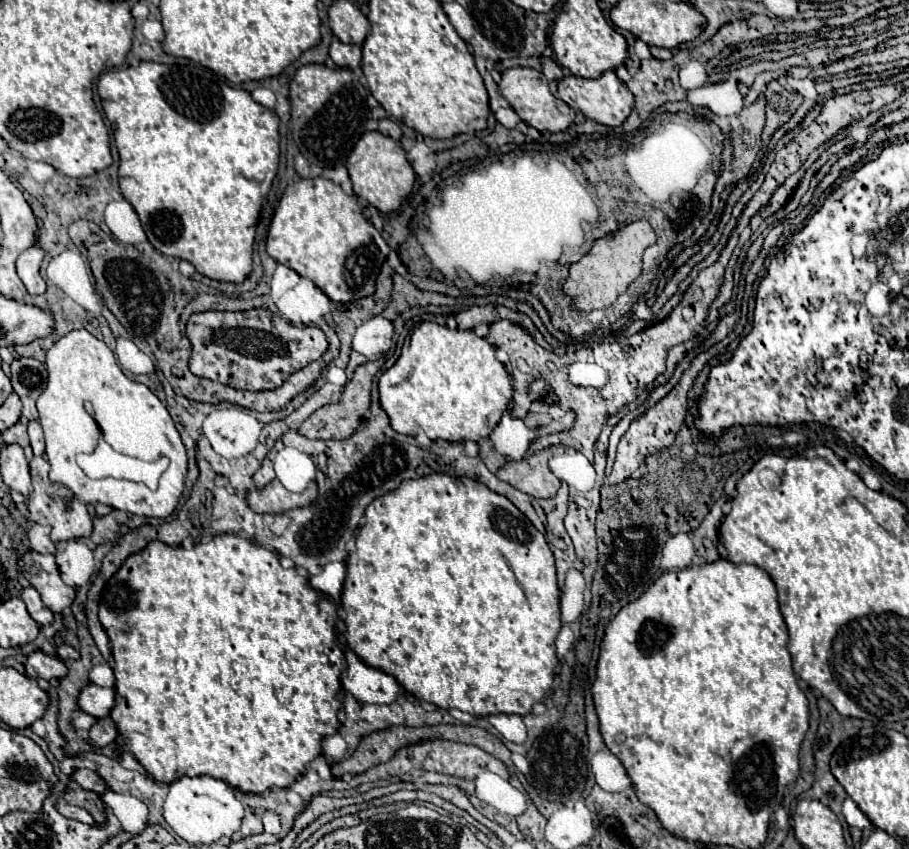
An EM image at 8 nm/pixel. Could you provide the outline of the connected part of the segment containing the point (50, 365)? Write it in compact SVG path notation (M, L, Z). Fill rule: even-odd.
M75 329L71 333L67 333L65 337L61 337L57 343L53 343L53 347L47 351L47 371L49 371L49 379L47 379L47 387L45 391L39 395L37 399L37 409L39 409L39 423L45 431L45 443L47 443L47 459L51 463L51 471L49 471L49 479L55 483L61 483L65 487L69 487L83 503L95 503L101 501L109 507L115 509L123 509L127 513L133 515L143 515L143 517L157 517L157 519L165 519L169 517L177 503L179 497L183 493L183 479L187 475L187 455L185 455L185 447L183 441L175 429L175 423L169 415L169 411L165 409L165 405L149 391L149 387L145 387L143 383L135 383L131 379L127 379L123 375L123 371L119 369L113 351L99 341L97 337L93 337L89 331L85 329ZM147 399L149 399L149 453L153 453L155 457L169 457L169 467L163 473L163 477L159 479L159 487L157 491L149 491L143 489L143 485L135 485L131 481L111 481L111 479L89 479L81 467L75 461L75 455L79 451L87 451L85 445L95 445L99 431L103 441L107 441L113 449L119 449L119 453L135 453L135 457L149 457L147 453ZM83 403L91 403L93 407L93 419L97 421L99 429L95 429L95 421L91 421L91 415L85 411Z

